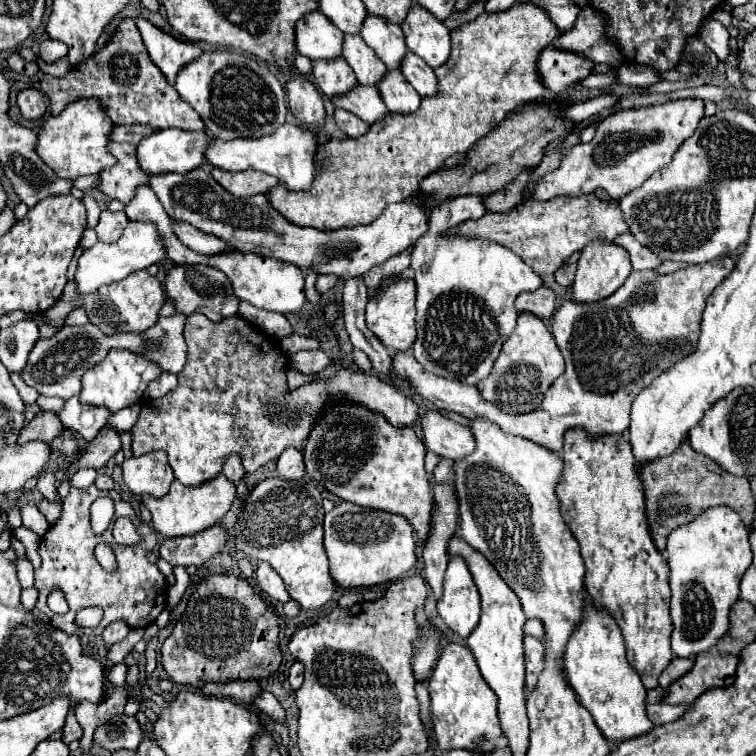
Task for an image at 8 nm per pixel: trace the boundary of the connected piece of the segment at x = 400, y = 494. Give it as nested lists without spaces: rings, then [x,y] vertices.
[[[344,398],[344,400],[336,400],[328,404],[324,412],[316,418],[302,454],[304,454],[306,474],[312,480],[316,480],[328,492],[332,492],[334,496],[342,500],[406,518],[414,528],[416,548],[424,548],[426,544],[424,540],[428,540],[430,524],[432,524],[434,494],[432,494],[432,486],[428,480],[428,472],[424,470],[426,448],[412,428],[394,428],[392,424],[388,424],[388,420],[380,412],[372,412],[366,406],[356,404],[350,398]]]

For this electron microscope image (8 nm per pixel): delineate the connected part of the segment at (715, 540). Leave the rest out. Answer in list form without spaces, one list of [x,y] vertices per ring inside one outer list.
[[[712,506],[668,536],[664,556],[670,568],[668,584],[672,590],[672,652],[680,658],[694,658],[728,632],[728,612],[738,600],[740,580],[752,562],[748,528],[732,508]]]

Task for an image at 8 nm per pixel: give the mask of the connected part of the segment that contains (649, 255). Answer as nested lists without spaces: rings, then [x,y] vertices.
[[[626,232],[624,236],[618,236],[614,240],[616,244],[624,246],[630,254],[630,260],[632,260],[632,268],[634,270],[646,270],[646,268],[658,268],[662,264],[662,258],[658,258],[650,248],[642,246],[630,232]]]

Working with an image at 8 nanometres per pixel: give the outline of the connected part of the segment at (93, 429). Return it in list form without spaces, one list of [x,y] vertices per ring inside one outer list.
[[[78,396],[64,402],[64,406],[56,412],[64,428],[78,432],[84,440],[94,440],[96,434],[102,430],[106,420],[110,418],[110,412],[104,412],[104,408],[92,408],[86,404],[80,404]]]

